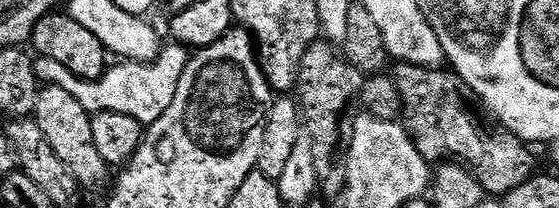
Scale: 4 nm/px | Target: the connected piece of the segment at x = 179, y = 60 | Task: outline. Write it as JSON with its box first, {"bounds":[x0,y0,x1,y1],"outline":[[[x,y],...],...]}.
{"bounds":[34,43,190,125],"outline":[[[169,43],[169,46],[166,44],[160,48],[159,57],[153,62],[121,61],[117,65],[112,64],[99,80],[78,78],[61,62],[43,56],[35,59],[34,71],[40,84],[65,89],[67,93],[77,97],[91,114],[124,113],[141,124],[155,125],[158,124],[161,114],[172,105],[177,85],[180,84],[190,56],[188,48],[183,44]]]}

